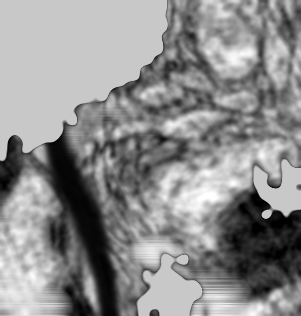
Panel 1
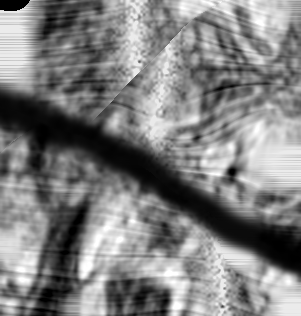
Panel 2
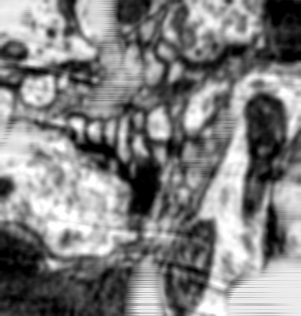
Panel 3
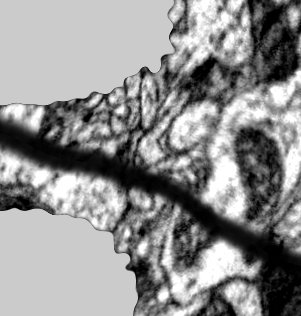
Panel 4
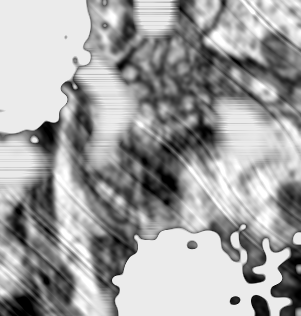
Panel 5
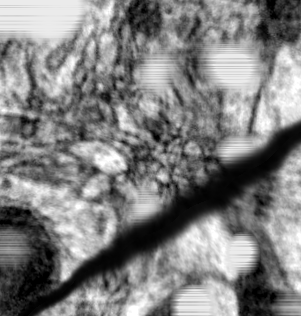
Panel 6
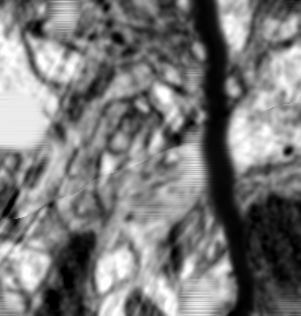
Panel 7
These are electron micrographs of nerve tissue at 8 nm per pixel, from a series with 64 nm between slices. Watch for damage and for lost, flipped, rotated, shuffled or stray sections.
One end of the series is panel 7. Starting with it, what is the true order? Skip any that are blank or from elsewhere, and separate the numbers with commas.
7, 2, 6, 1, 4, 3, 5

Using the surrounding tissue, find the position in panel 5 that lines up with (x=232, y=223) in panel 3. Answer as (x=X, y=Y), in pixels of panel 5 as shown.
(x=64, y=221)

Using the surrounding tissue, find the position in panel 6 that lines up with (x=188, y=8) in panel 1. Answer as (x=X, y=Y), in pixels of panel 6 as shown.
(x=80, y=34)

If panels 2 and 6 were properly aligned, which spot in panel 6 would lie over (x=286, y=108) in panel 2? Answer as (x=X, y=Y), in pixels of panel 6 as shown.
(x=44, y=137)

